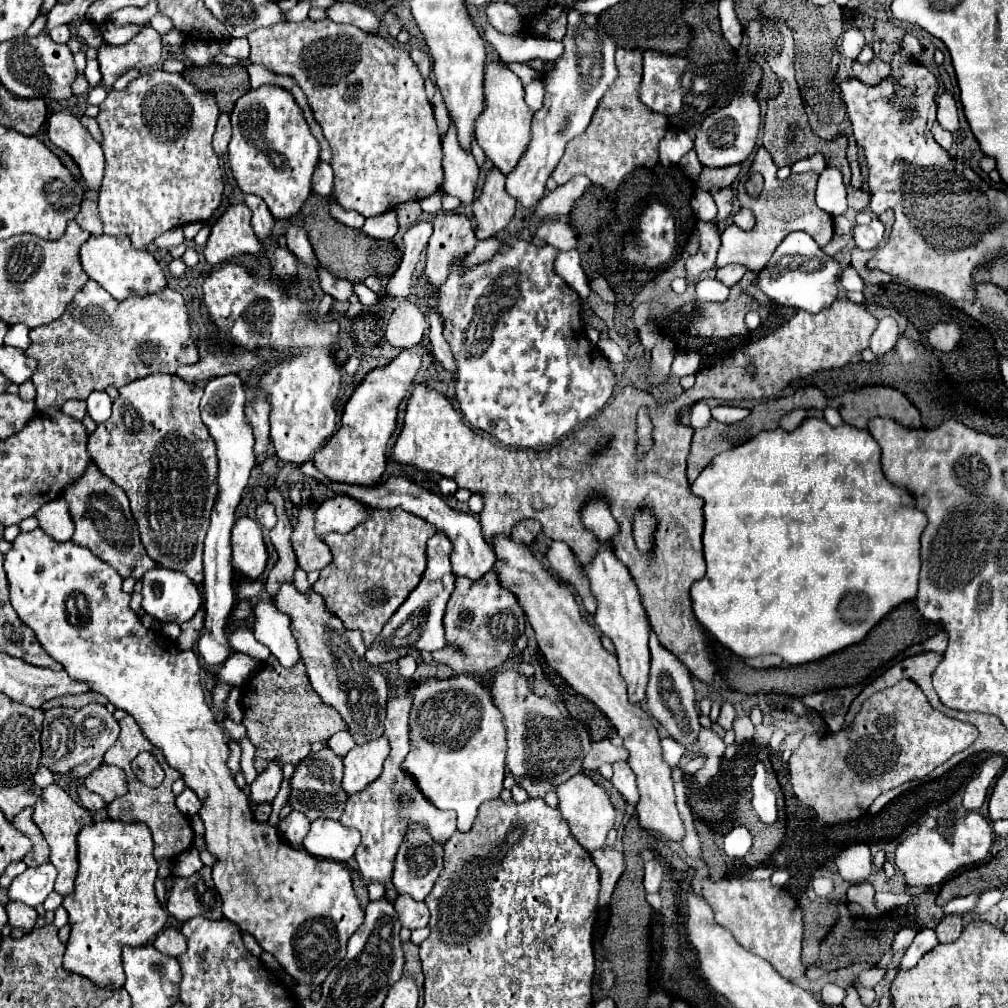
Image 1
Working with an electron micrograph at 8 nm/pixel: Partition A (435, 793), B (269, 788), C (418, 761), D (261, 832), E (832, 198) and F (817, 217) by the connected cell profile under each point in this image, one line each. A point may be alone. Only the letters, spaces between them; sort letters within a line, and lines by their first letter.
A C
B
D
E
F

